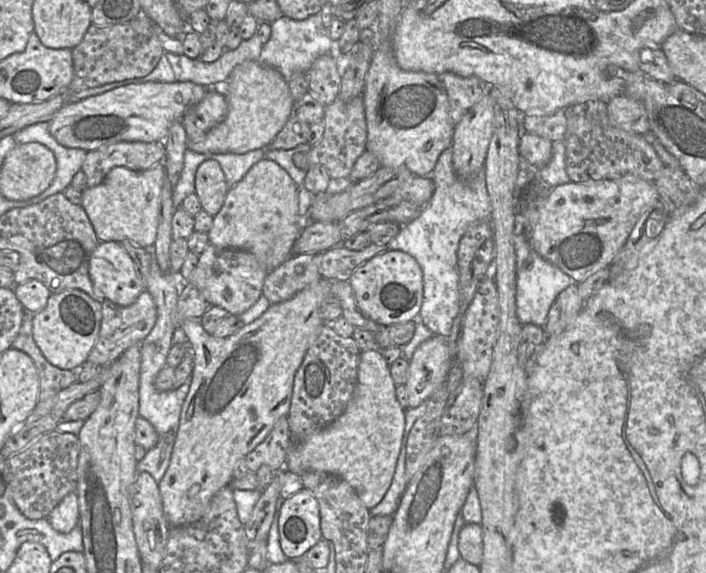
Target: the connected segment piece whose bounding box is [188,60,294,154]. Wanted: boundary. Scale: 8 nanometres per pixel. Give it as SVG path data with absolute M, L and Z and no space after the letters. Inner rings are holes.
M248 60L237 65L225 85L218 89L224 90L228 113L203 140L188 143L188 147L195 152L243 154L255 149L266 149L294 112L294 100L288 82L277 69L259 60Z

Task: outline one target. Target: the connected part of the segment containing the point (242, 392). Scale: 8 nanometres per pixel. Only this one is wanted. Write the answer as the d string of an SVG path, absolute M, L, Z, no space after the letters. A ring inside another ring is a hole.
M321 278L290 299L270 305L257 319L227 337L209 334L200 323L200 318L187 319L179 324L194 350L194 364L169 466L158 482L170 528L199 521L207 512L212 497L230 482L239 460L264 441L281 417L287 417L295 373L324 323L320 309L330 295L330 284L330 280Z

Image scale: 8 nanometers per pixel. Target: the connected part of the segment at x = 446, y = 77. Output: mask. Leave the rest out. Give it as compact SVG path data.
M453 72L439 75L449 99L450 117L456 125L468 110L488 93L489 84L475 77L464 77Z

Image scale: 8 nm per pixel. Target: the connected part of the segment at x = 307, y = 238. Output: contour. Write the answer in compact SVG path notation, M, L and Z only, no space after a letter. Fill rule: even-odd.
M309 222L295 240L291 254L320 254L343 242L336 223Z

